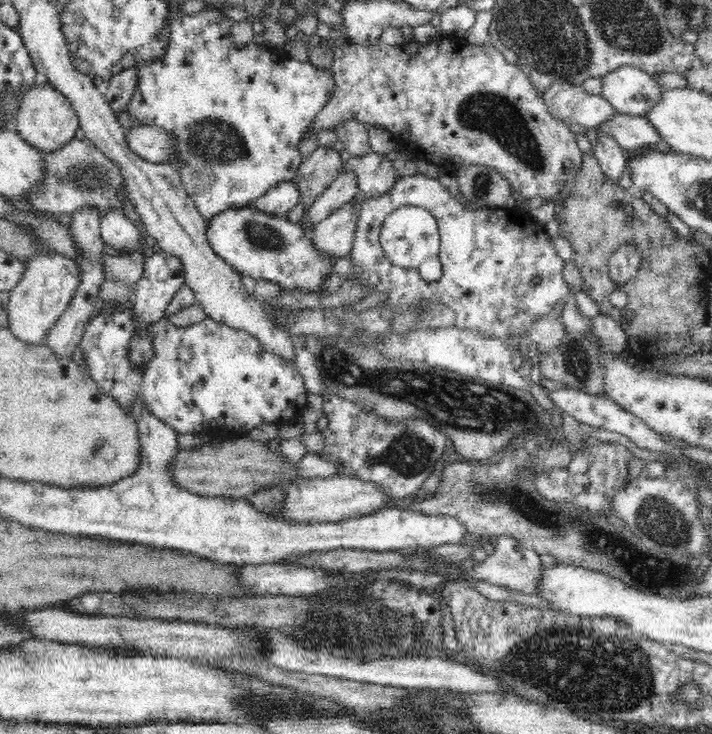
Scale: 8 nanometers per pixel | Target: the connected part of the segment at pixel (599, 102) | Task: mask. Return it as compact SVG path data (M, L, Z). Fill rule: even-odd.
M554 83L542 95L548 112L568 125L581 124L586 129L614 118L618 111L602 95L588 94L580 84Z

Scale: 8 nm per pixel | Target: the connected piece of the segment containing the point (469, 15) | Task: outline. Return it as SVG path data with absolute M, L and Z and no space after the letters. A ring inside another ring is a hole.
M457 5L447 8L441 14L441 24L437 27L438 38L464 41L466 33L476 22L476 14L467 5Z

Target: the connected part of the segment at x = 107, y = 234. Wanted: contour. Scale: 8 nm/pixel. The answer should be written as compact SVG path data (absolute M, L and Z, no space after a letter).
M110 210L101 217L101 235L104 243L111 244L114 249L122 252L131 252L140 249L140 232L128 217L121 211Z

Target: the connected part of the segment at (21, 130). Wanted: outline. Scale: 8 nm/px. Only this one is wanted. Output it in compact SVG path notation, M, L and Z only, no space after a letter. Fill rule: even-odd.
M37 80L31 90L24 95L22 104L15 115L16 132L29 146L40 153L58 151L74 140L79 127L79 118L71 102L47 80Z

